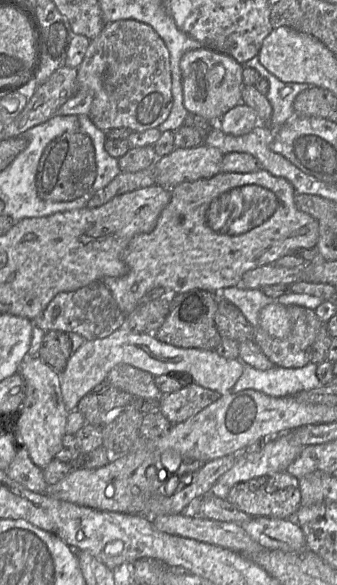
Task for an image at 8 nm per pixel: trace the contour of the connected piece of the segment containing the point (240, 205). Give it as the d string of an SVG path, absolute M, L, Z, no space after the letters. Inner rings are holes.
M266 170L243 174L220 172L208 179L180 183L170 191L171 199L161 212L154 230L135 236L125 248L122 258L128 272L122 277L101 280L125 314L132 312L138 301L153 288L165 288L170 294L198 289L221 292L241 285L247 271L274 264L299 249L311 249L317 245L318 221L296 207L295 189L286 179L273 176Z

